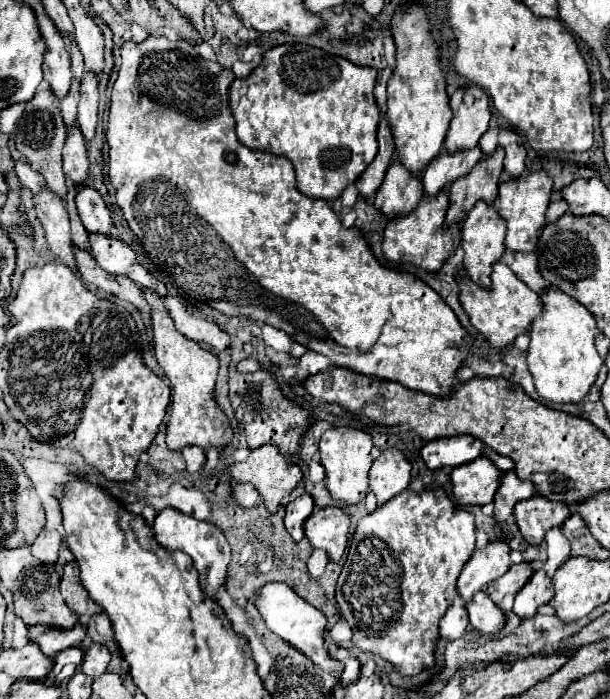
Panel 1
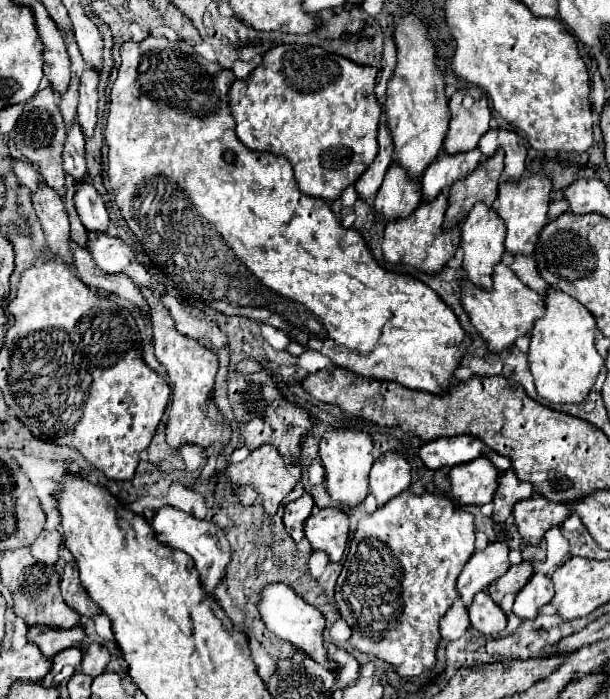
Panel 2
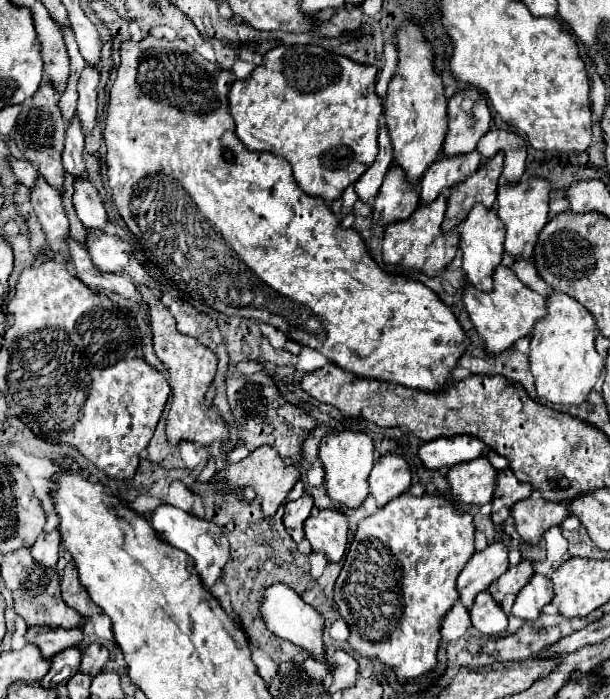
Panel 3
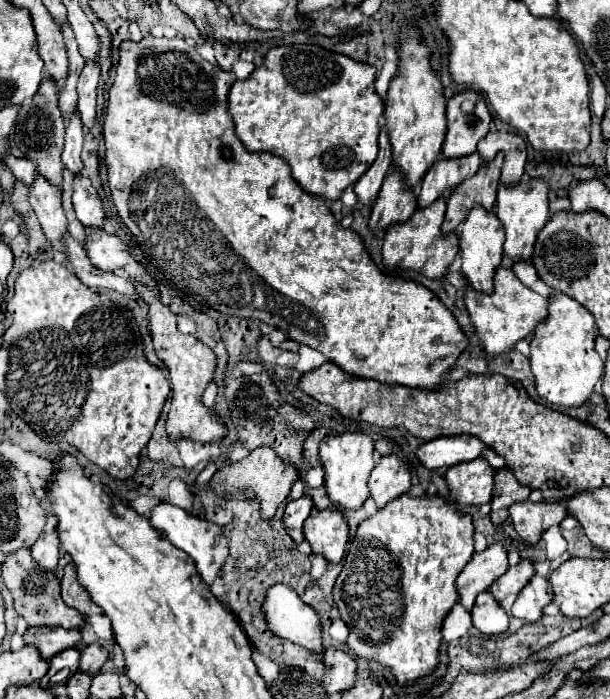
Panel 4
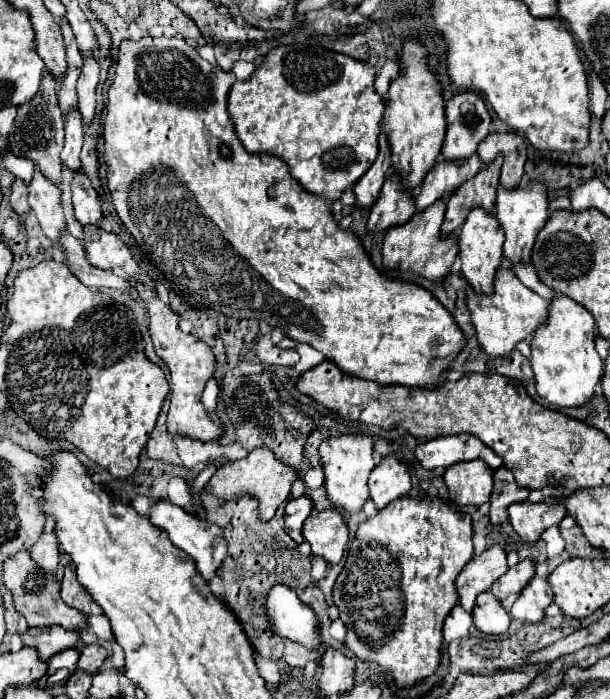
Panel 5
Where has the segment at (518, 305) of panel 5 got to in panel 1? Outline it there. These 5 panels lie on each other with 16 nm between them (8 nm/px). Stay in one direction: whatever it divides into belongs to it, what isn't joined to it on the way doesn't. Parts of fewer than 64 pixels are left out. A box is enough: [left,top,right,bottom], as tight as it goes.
[458,262,542,346]

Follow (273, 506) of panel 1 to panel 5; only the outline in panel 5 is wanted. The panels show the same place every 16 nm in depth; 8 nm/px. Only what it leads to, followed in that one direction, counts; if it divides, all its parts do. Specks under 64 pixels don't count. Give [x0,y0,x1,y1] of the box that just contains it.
[206,448,298,522]

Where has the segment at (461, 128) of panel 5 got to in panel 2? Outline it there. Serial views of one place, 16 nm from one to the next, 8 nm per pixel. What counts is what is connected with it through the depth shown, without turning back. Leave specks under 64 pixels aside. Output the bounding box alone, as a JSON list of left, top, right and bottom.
[444,88,490,154]

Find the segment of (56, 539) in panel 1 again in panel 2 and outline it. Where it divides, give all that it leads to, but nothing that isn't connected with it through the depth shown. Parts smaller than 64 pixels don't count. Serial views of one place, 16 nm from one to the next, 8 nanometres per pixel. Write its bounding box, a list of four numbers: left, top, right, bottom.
[30,530,62,564]

